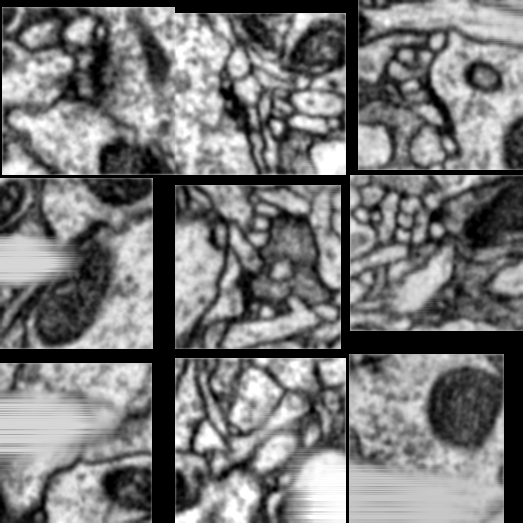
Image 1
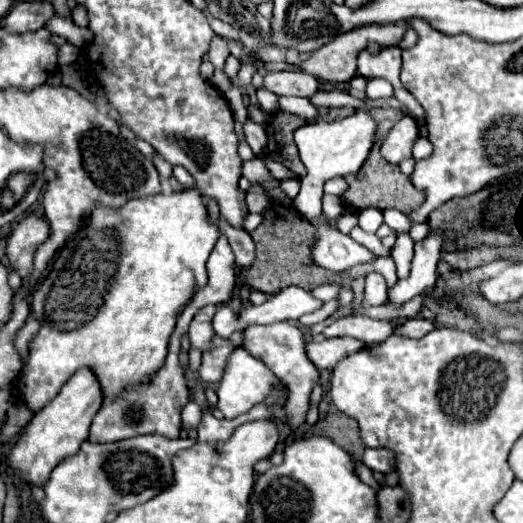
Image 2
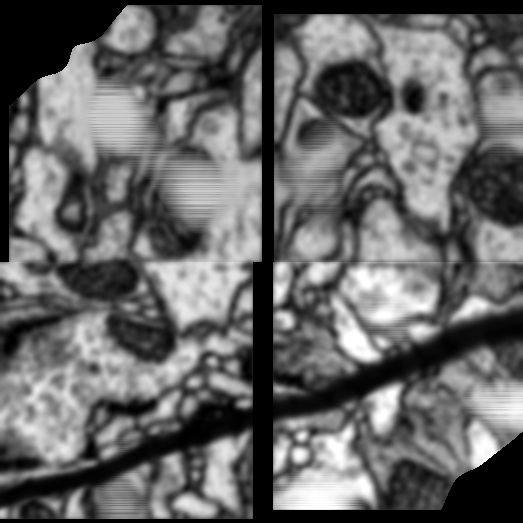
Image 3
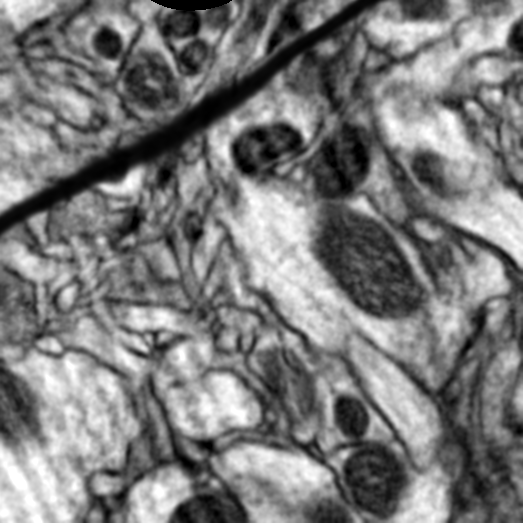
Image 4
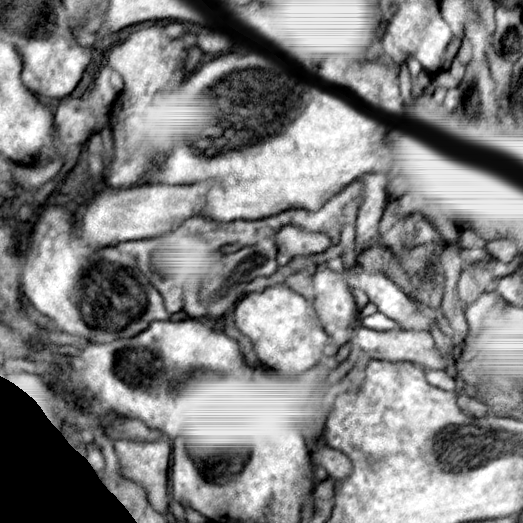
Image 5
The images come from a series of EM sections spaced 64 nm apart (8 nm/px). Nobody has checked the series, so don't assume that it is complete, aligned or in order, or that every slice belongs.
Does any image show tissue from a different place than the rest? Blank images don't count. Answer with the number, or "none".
none

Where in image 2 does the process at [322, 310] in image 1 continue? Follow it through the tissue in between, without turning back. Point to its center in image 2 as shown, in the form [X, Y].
[327, 293]

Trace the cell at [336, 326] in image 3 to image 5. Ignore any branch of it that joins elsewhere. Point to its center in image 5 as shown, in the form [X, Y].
[390, 300]

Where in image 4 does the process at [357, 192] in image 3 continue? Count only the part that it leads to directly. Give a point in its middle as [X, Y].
[261, 389]

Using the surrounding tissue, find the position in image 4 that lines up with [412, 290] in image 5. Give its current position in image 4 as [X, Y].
[126, 297]

